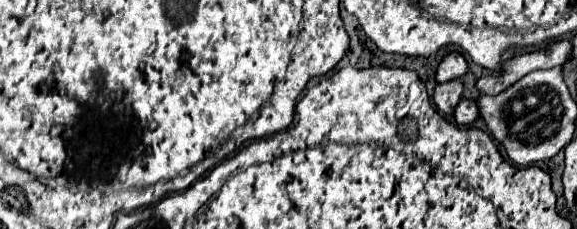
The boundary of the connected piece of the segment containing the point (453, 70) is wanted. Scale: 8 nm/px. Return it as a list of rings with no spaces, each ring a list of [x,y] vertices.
[[[447,53],[437,65],[435,81],[445,83],[449,79],[459,79],[465,75],[465,71],[467,71],[467,63],[465,63],[463,55],[461,53]]]

